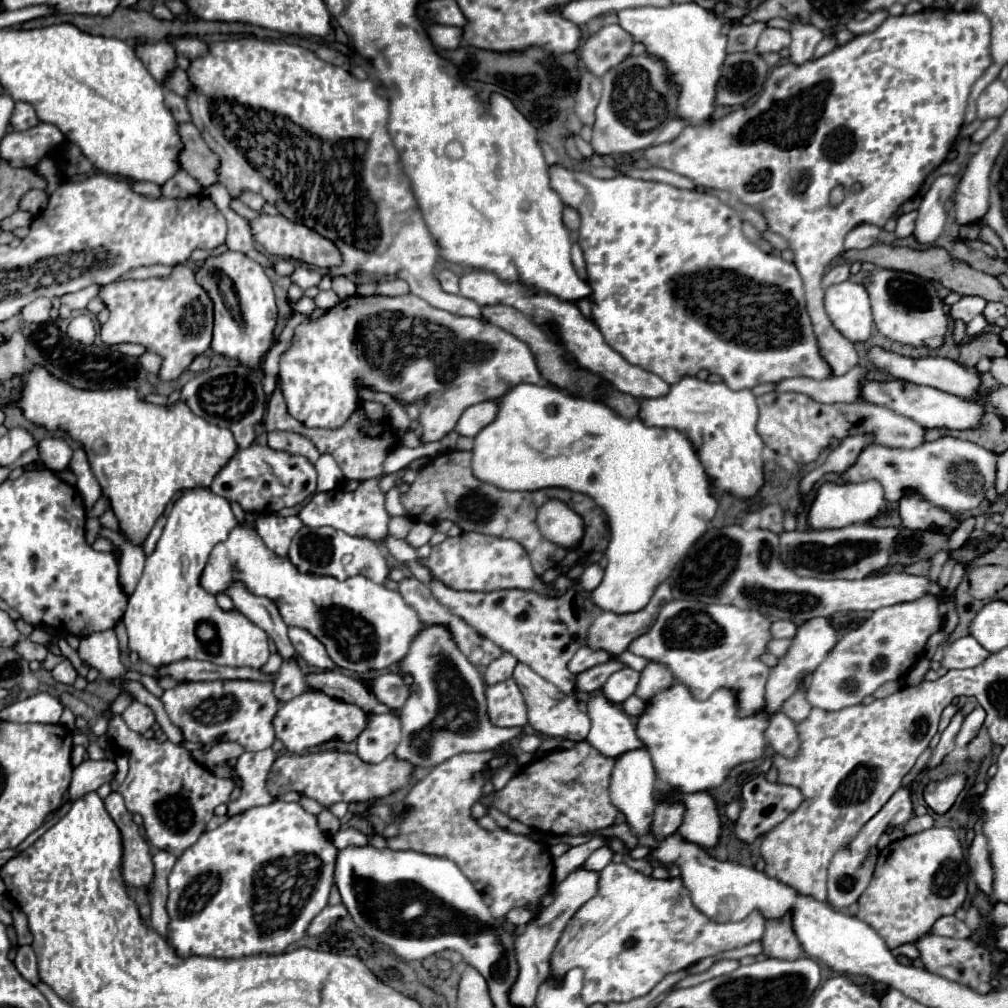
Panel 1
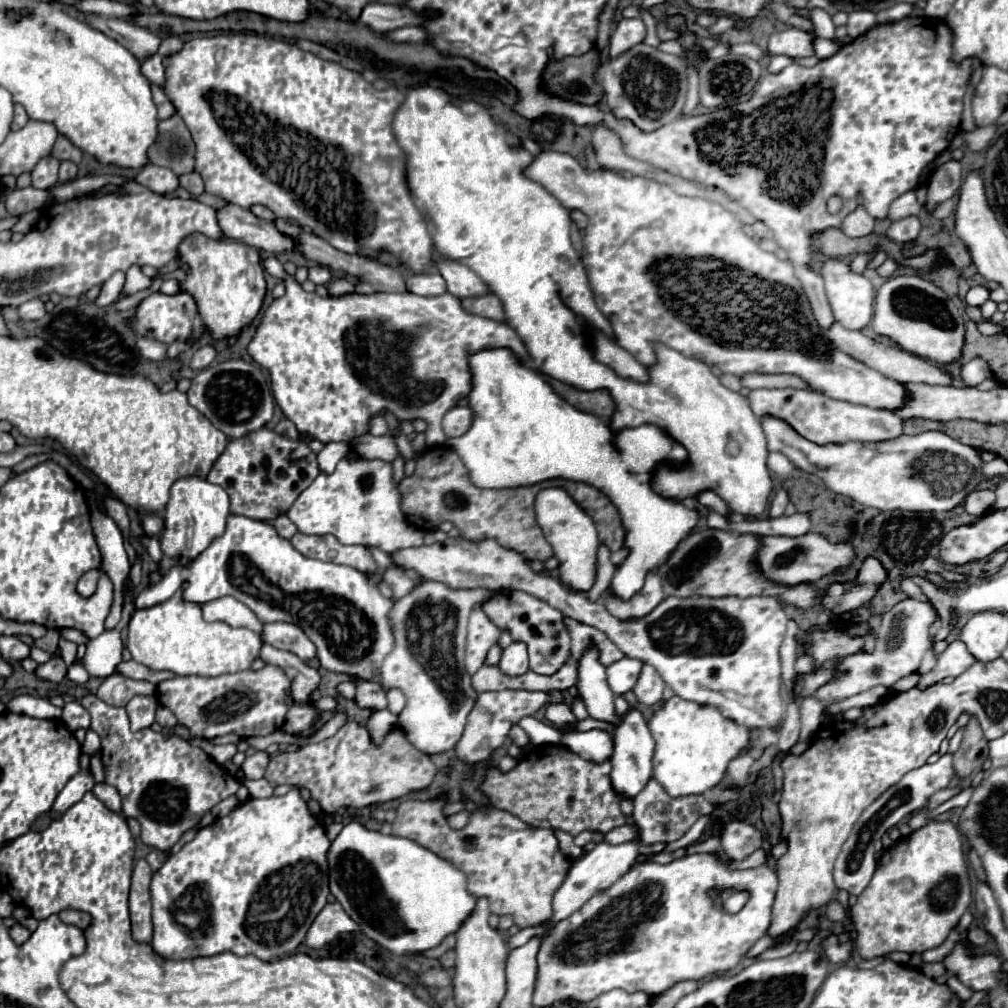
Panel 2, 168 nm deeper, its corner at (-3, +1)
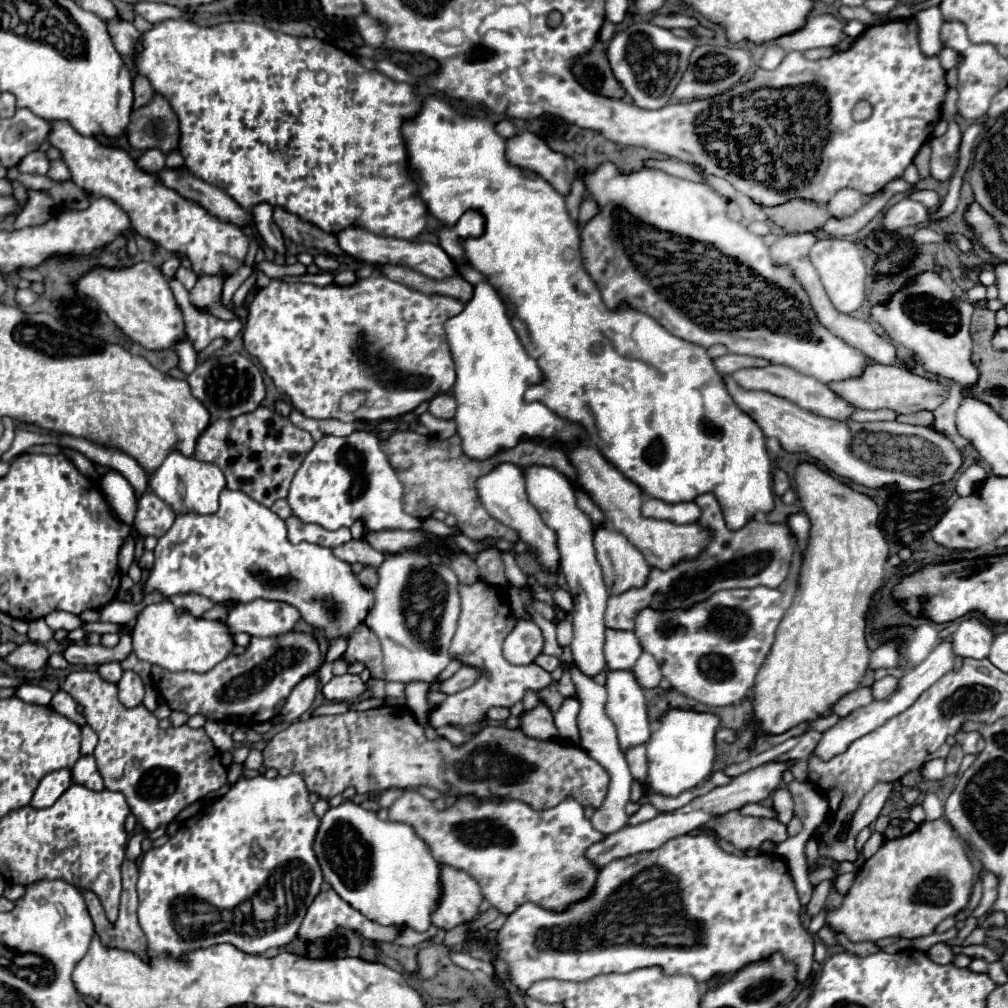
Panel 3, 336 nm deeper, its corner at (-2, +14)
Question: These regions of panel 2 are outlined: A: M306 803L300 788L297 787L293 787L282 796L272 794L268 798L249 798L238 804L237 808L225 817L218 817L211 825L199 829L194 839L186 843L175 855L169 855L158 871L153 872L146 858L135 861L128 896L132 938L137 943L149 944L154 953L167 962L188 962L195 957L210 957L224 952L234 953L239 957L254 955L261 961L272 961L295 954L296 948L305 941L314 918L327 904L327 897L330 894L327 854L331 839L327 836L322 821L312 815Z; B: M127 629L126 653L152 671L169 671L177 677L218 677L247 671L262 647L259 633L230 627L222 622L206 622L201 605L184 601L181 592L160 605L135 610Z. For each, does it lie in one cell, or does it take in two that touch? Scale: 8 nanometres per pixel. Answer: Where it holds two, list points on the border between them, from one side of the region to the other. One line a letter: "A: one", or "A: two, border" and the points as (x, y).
A: two, border (153, 872), (148, 885), (152, 927), (149, 944)
B: one

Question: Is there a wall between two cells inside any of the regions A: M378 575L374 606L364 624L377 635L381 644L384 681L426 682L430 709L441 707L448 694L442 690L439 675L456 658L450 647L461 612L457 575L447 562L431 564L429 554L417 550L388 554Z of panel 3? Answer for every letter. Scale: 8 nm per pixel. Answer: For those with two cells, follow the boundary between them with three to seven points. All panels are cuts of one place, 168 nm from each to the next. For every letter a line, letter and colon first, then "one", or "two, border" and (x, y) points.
A: one

